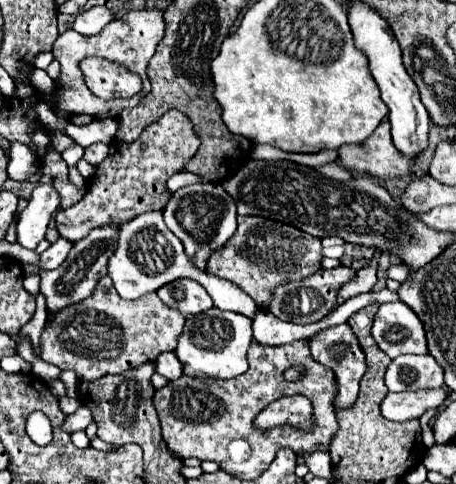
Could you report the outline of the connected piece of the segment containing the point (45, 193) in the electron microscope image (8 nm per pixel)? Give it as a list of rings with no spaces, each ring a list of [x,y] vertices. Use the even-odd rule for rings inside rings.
[[[39,183],[33,189],[27,209],[19,215],[17,243],[27,249],[35,249],[39,241],[45,237],[49,219],[59,209],[59,203],[61,203],[59,191],[49,183]]]

